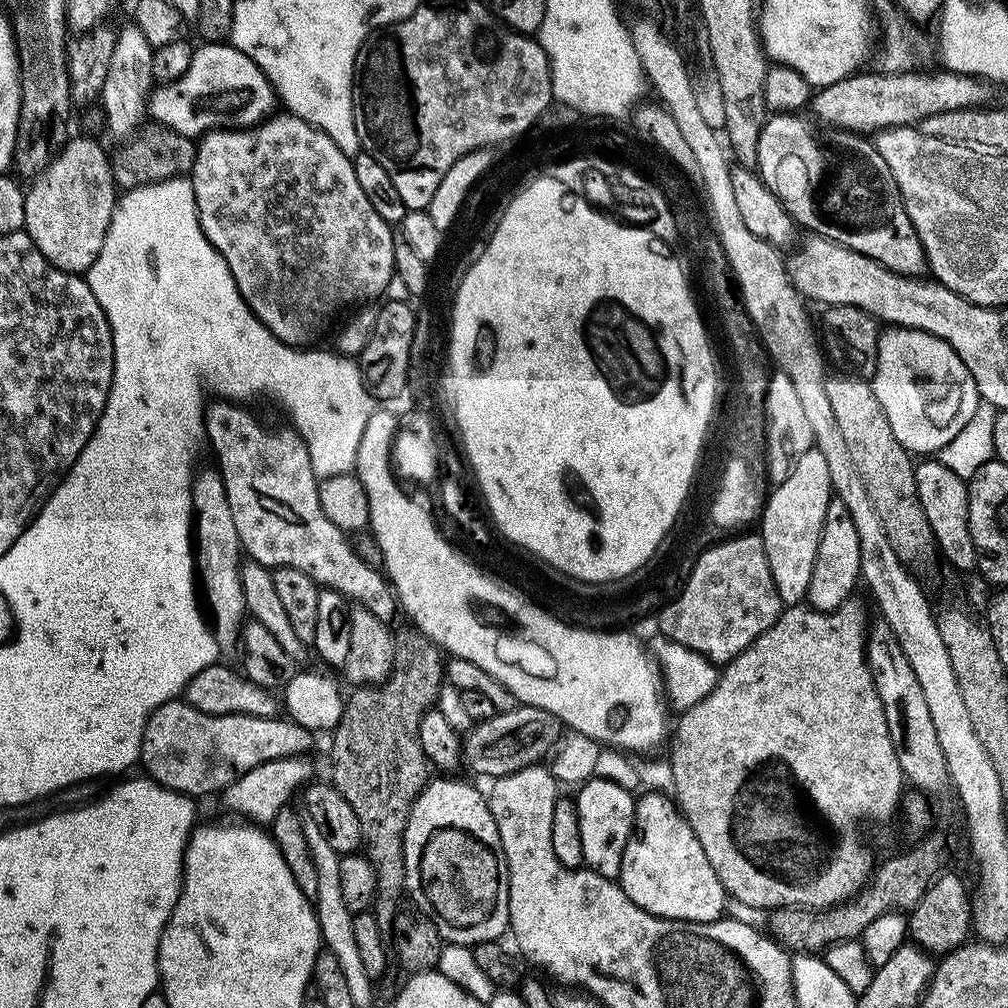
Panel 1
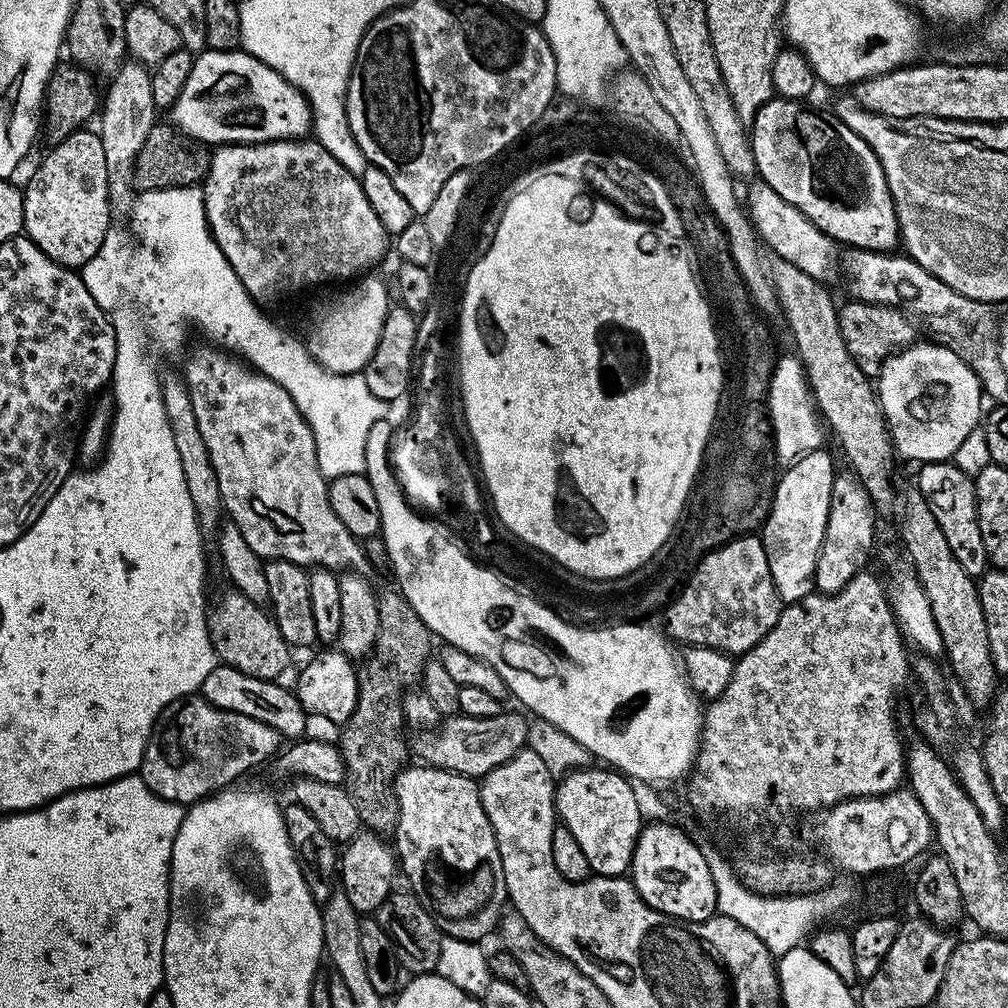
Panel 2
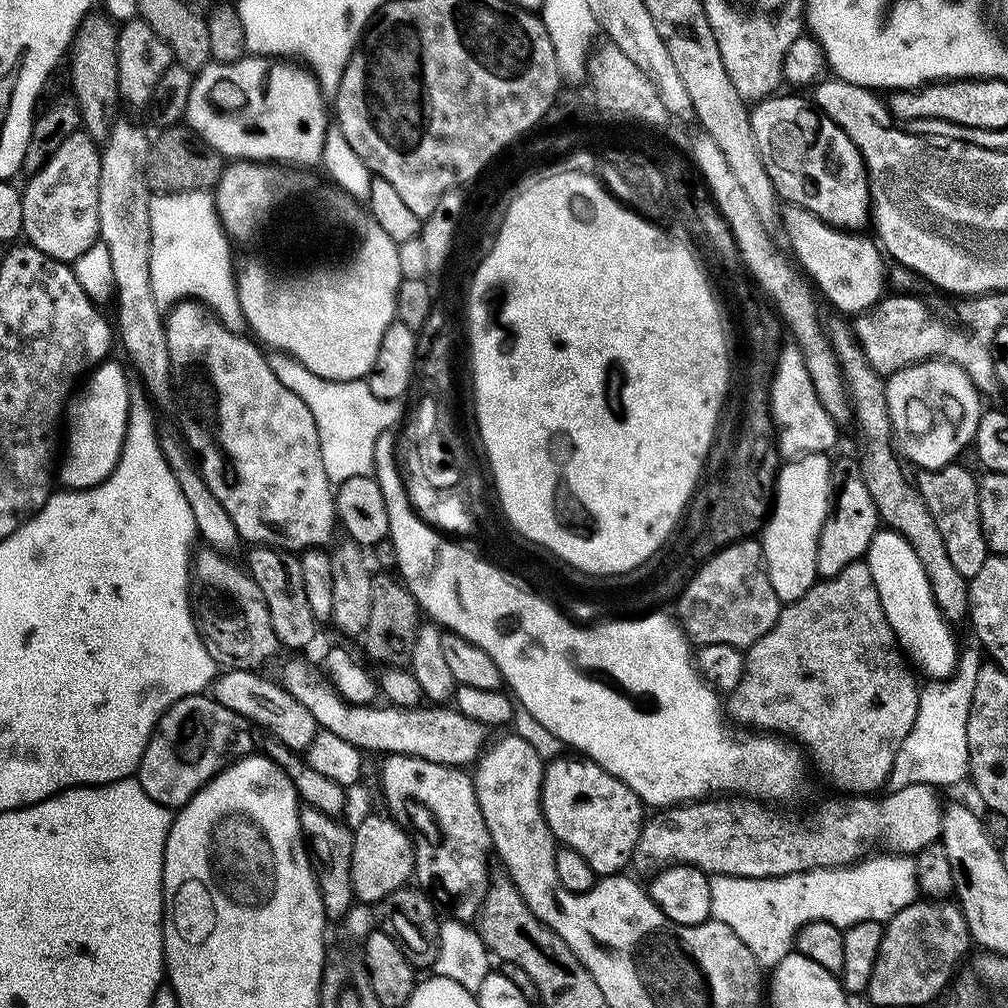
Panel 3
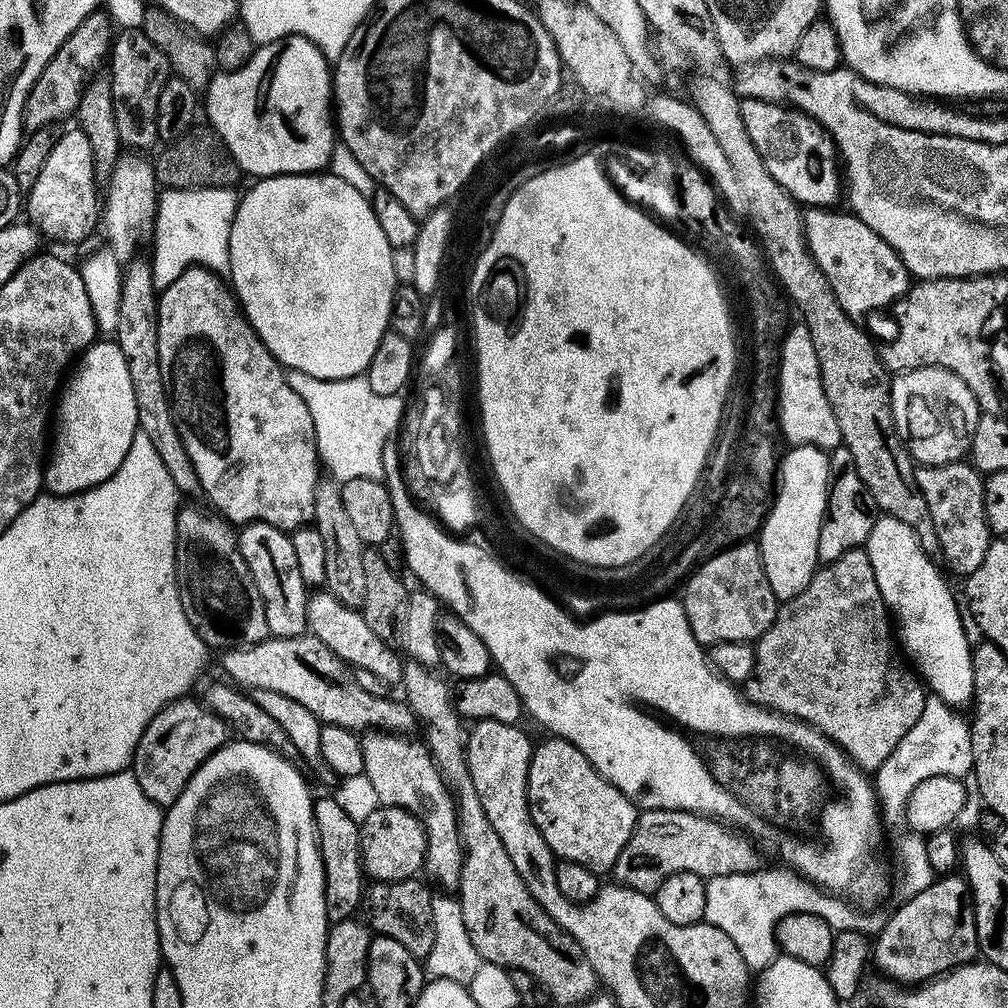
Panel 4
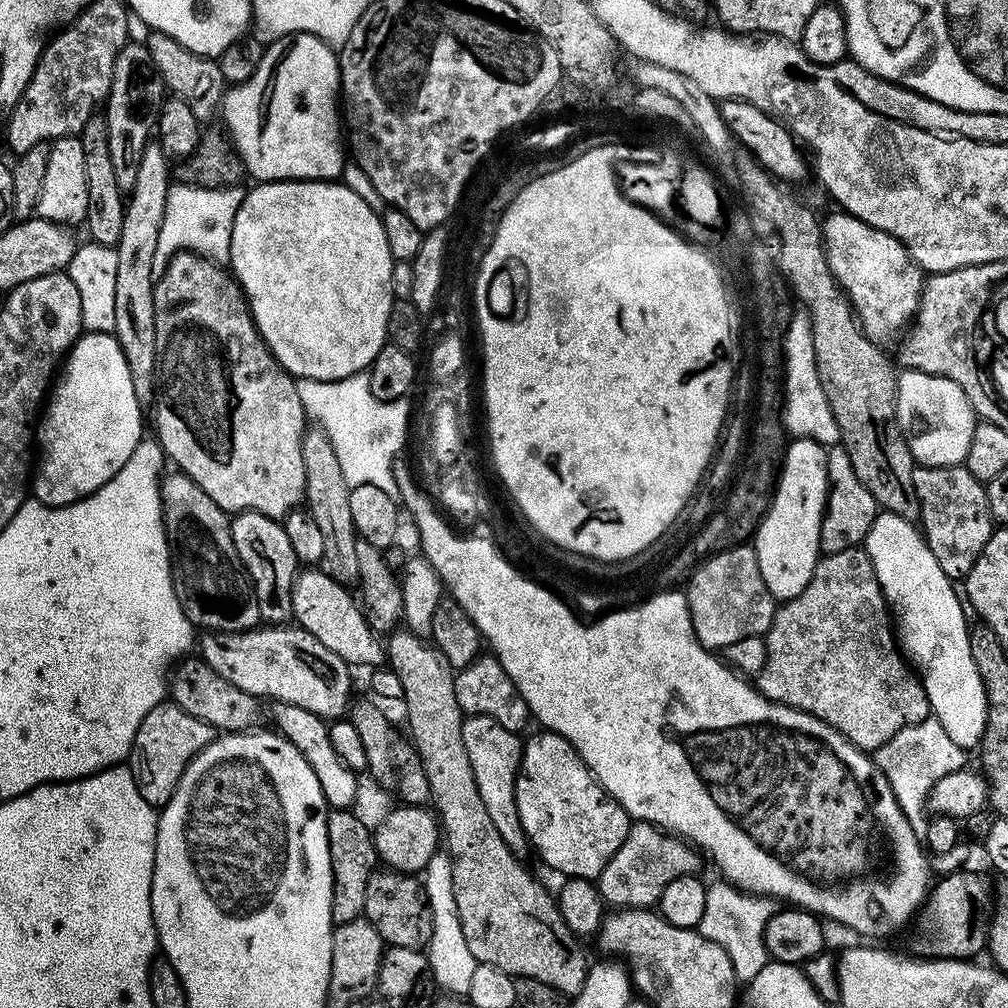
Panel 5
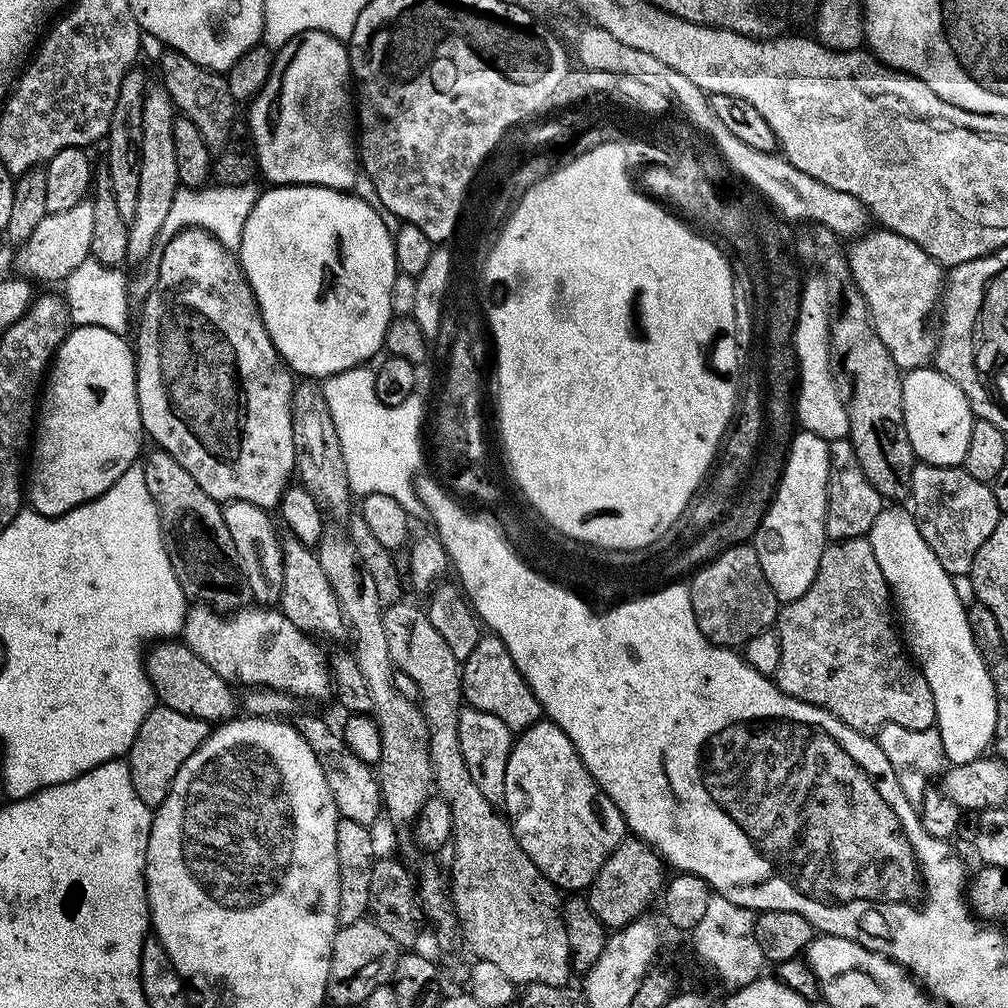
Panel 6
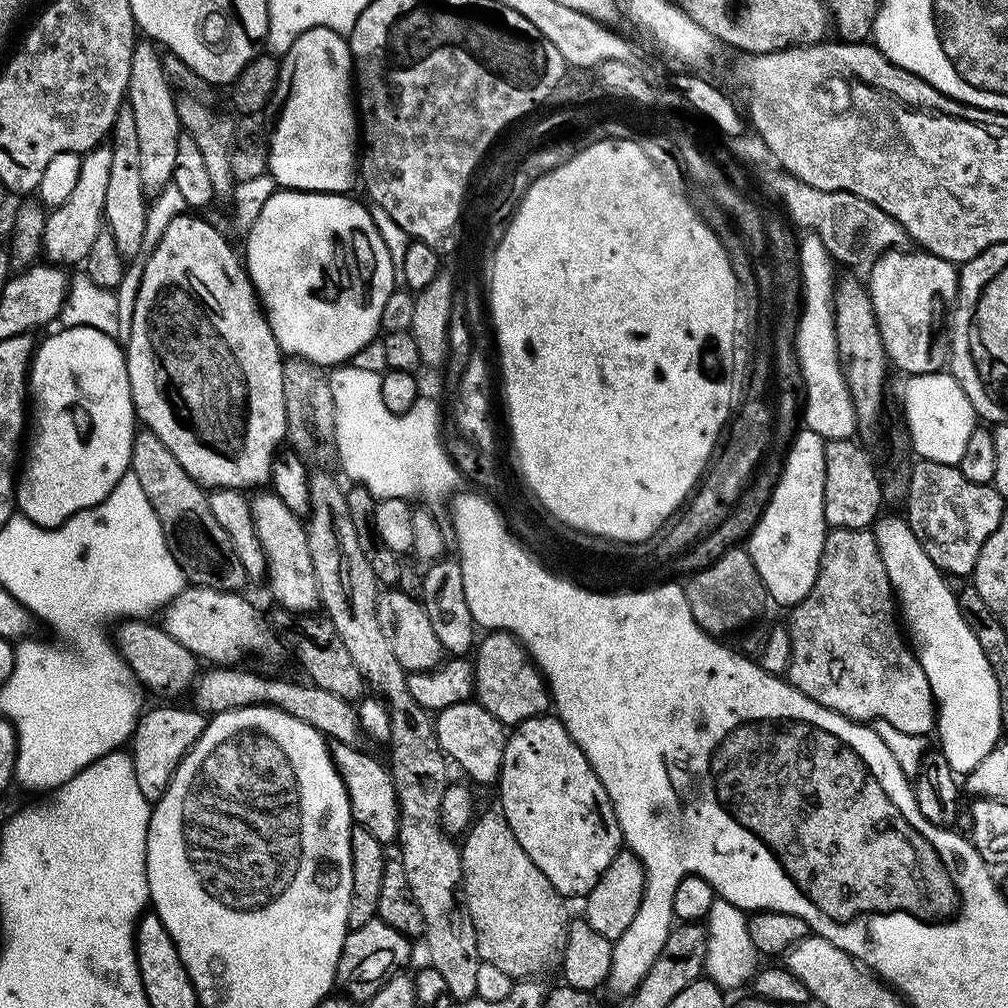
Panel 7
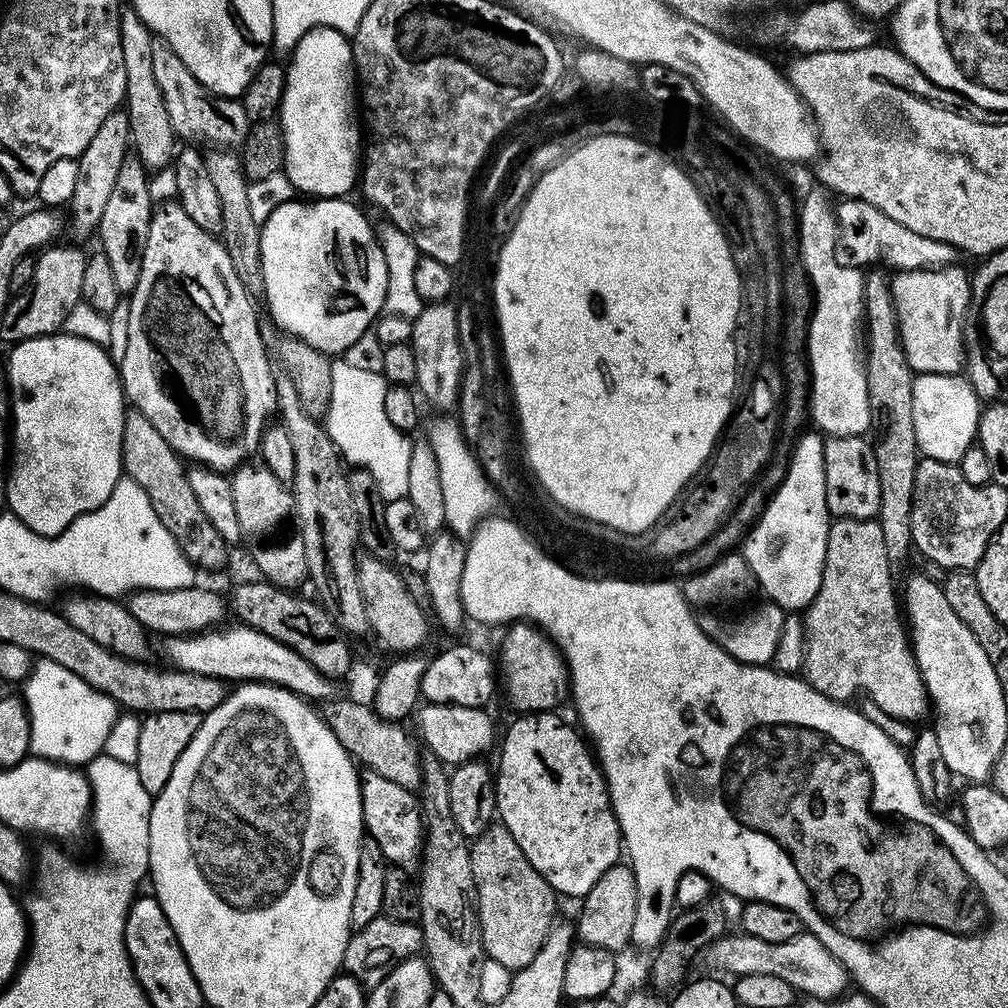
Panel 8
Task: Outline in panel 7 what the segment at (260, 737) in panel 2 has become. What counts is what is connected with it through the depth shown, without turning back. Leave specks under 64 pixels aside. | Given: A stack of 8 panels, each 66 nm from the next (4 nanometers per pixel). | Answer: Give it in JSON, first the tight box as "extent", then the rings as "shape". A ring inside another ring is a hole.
{"extent":[130,707,205,802],"shape":[[[195,707],[152,708],[136,721],[136,730],[130,741],[130,755],[134,766],[134,778],[138,778],[138,790],[149,802],[161,800],[170,786],[172,776],[184,761],[185,754],[198,742],[204,733],[205,713]]]}

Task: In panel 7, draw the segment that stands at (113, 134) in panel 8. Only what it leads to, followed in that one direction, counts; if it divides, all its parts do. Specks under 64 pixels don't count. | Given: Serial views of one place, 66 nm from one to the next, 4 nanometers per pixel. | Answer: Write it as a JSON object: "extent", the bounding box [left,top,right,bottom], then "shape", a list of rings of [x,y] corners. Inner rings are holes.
{"extent":[42,142,112,265],"shape":[[[104,142],[83,153],[80,157],[80,173],[78,183],[74,186],[74,194],[70,194],[70,198],[66,198],[66,202],[62,206],[53,208],[47,213],[44,221],[42,252],[53,265],[83,265],[90,252],[90,246],[93,245],[101,229],[105,227],[106,186],[110,183],[112,157],[111,147]]]}

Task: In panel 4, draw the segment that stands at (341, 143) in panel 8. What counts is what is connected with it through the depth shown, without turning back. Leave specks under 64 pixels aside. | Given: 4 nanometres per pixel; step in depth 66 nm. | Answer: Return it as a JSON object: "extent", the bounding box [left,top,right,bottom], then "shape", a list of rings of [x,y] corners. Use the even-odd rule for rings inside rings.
{"extent":[202,36,336,178],"shape":[[[285,36],[274,43],[259,45],[252,53],[251,58],[236,71],[217,71],[213,73],[202,92],[202,112],[208,115],[209,127],[216,134],[225,147],[231,161],[254,178],[281,175],[309,175],[321,171],[333,159],[336,148],[336,130],[332,117],[332,87],[331,67],[326,56],[321,54],[320,48],[314,46],[305,36]]]}

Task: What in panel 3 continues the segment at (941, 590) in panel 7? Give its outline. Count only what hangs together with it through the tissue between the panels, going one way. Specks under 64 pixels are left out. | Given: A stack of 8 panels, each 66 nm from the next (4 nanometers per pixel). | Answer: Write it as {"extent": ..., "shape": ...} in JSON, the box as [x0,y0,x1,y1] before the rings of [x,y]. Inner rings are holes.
{"extent":[864,528,958,680],"shape":[[[880,528],[871,539],[864,561],[874,578],[875,589],[900,651],[917,669],[920,667],[925,672],[925,677],[947,680],[958,667],[958,645],[948,629],[951,628],[949,621],[944,619],[933,598],[929,579],[913,547],[892,529]]]}

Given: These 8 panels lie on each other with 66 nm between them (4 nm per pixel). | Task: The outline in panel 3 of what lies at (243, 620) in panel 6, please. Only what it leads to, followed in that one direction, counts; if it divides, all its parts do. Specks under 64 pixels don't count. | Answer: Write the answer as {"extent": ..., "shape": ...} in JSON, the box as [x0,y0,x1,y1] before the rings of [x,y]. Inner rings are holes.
{"extent":[282,664,490,766],"shape":[[[296,664],[282,679],[287,688],[310,714],[314,714],[317,725],[325,732],[338,734],[346,742],[368,752],[384,752],[383,754],[399,754],[417,756],[426,762],[447,764],[449,766],[475,765],[485,751],[484,739],[490,736],[489,729],[474,722],[474,718],[466,718],[466,714],[456,711],[452,706],[421,706],[418,708],[402,708],[395,706],[365,706],[352,704],[342,697],[334,687],[323,680],[312,680],[308,668],[304,664]]]}

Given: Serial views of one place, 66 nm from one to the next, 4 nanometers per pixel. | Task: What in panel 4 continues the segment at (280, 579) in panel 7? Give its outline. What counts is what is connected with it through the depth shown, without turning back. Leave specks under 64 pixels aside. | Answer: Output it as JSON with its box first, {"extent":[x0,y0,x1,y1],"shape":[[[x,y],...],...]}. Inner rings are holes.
{"extent":[307,590,403,686],"shape":[[[318,590],[309,595],[307,622],[311,635],[322,641],[341,660],[341,663],[349,667],[352,665],[352,668],[356,670],[370,672],[389,686],[399,685],[403,681],[403,659],[400,660],[391,649],[392,646],[378,638],[378,634],[370,629],[361,611],[342,605],[326,590]]]}

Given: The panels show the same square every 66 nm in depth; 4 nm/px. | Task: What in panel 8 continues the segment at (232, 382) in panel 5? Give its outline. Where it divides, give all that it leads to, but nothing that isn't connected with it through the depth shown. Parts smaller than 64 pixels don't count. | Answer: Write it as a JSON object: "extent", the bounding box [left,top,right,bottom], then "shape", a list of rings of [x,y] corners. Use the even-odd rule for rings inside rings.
{"extent":[118,203,277,474],"shape":[[[171,203],[165,208],[157,207],[152,213],[150,234],[146,238],[142,254],[142,270],[138,274],[136,288],[130,293],[129,300],[132,301],[128,304],[128,337],[124,340],[124,357],[119,357],[118,360],[120,383],[124,386],[127,403],[135,411],[146,414],[146,418],[150,418],[150,423],[157,428],[158,434],[162,434],[162,438],[166,438],[166,442],[170,442],[173,450],[179,452],[185,461],[228,474],[243,465],[249,459],[247,456],[257,455],[262,434],[277,411],[277,373],[272,372],[272,360],[268,357],[269,345],[264,344],[262,334],[259,333],[262,316],[261,313],[256,313],[257,301],[248,293],[246,286],[242,286],[242,278],[238,278],[233,264],[230,263],[230,254],[213,233],[196,225],[190,214],[186,214],[186,210],[180,208],[179,203]]]}

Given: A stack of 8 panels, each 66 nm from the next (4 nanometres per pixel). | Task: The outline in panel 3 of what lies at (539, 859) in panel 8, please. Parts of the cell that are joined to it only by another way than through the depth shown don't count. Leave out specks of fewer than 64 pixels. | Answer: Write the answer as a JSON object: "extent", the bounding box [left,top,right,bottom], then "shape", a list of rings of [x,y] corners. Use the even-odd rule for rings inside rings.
{"extent":[540,758,646,878],"shape":[[[587,758],[576,759],[580,760],[551,761],[549,759],[547,761],[546,767],[544,769],[544,781],[540,787],[540,805],[544,811],[544,817],[548,823],[548,829],[552,831],[553,837],[555,837],[555,839],[559,841],[563,847],[572,848],[578,854],[582,854],[582,858],[586,858],[588,863],[595,867],[597,877],[603,878],[605,876],[615,876],[617,874],[623,873],[625,869],[627,869],[624,867],[627,866],[628,859],[631,861],[636,855],[636,843],[640,837],[640,829],[644,827],[644,822],[646,819],[646,808],[642,803],[640,796],[638,794],[634,794],[634,790],[630,790],[630,786],[626,786],[623,782],[621,782],[621,780],[614,778],[614,774],[610,774],[605,770],[605,768],[594,763],[593,760],[589,760]]]}

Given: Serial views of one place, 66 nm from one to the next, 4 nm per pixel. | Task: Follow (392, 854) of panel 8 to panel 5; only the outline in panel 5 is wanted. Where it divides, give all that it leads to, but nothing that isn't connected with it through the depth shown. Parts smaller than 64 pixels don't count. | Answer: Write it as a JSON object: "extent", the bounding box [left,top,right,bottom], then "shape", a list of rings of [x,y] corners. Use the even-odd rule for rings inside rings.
{"extent":[275,703,358,809],"shape":[[[277,703],[275,708],[277,724],[275,727],[281,736],[287,738],[303,754],[306,762],[310,762],[310,768],[314,770],[314,774],[318,774],[318,784],[322,786],[322,794],[326,798],[329,809],[351,809],[355,802],[358,776],[340,757],[338,750],[334,750],[332,739],[328,733],[329,725],[326,723],[325,717],[310,714],[310,710],[302,710],[302,706]]]}

